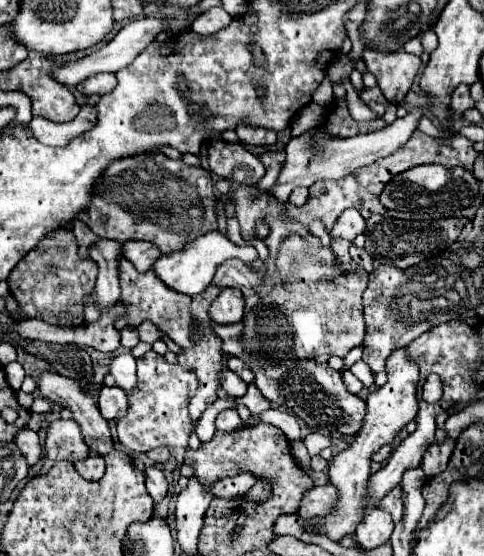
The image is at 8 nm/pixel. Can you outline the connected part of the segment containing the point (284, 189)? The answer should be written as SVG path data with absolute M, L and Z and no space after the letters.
M415 108L405 118L397 118L393 124L385 126L383 130L353 136L353 138L333 138L333 136L327 136L323 132L323 128L313 128L299 138L291 138L285 146L287 162L285 162L275 186L269 190L269 194L275 196L279 202L287 202L291 190L297 186L309 188L317 180L339 180L339 178L345 178L347 174L353 174L361 166L369 166L375 160L393 154L411 138L413 130L417 128L419 118L421 118L421 110Z

